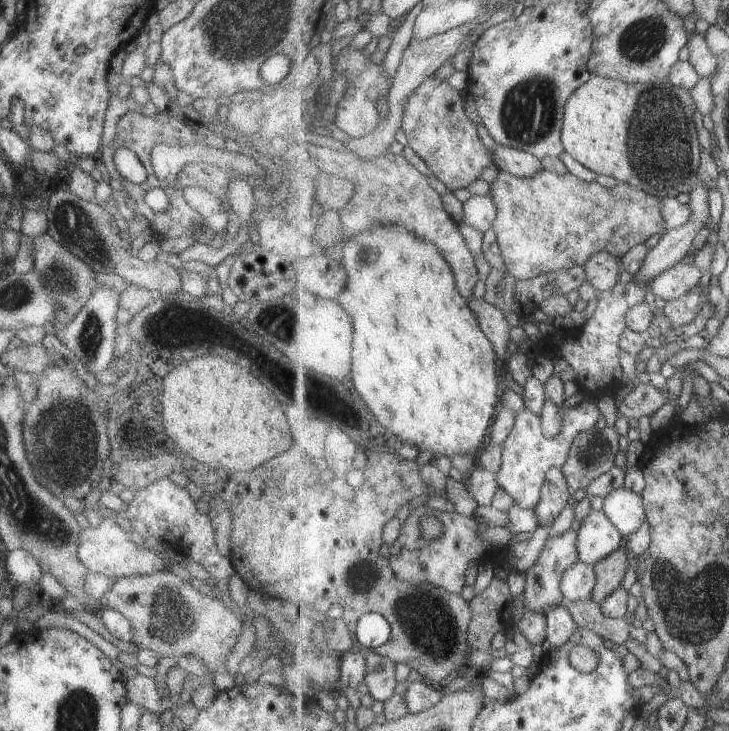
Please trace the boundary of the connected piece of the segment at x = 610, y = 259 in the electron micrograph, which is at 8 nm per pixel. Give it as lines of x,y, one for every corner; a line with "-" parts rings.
610,250
594,254
584,265
588,281
599,292
612,290
620,282
620,272
623,268
622,259
612,254

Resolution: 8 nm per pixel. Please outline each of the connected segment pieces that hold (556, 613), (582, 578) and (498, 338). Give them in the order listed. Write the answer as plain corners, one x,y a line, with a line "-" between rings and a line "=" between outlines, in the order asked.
564,604
549,613
548,618
548,638
544,644
544,655
552,648
560,648
562,644
568,644
568,640
572,640
572,636
578,632
579,627
572,612
564,607
=
581,560
564,574
562,592
567,602
592,600
597,582
598,575
595,566
590,566
=
472,297
469,302
472,310
479,316
484,332
495,344
501,363
504,363
510,356
508,344
512,344
512,328
508,324
507,313
499,304
492,305
485,299

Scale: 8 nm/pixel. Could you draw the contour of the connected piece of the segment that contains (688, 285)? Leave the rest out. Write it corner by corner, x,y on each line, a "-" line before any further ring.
685,260
660,275
652,284
652,292
666,301
680,298
700,284
704,273
692,260

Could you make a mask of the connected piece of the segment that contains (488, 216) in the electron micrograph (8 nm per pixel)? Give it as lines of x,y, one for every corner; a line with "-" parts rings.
471,195
471,197
463,204
464,221
488,232
491,228
495,228
494,222
498,216
498,206
492,195

